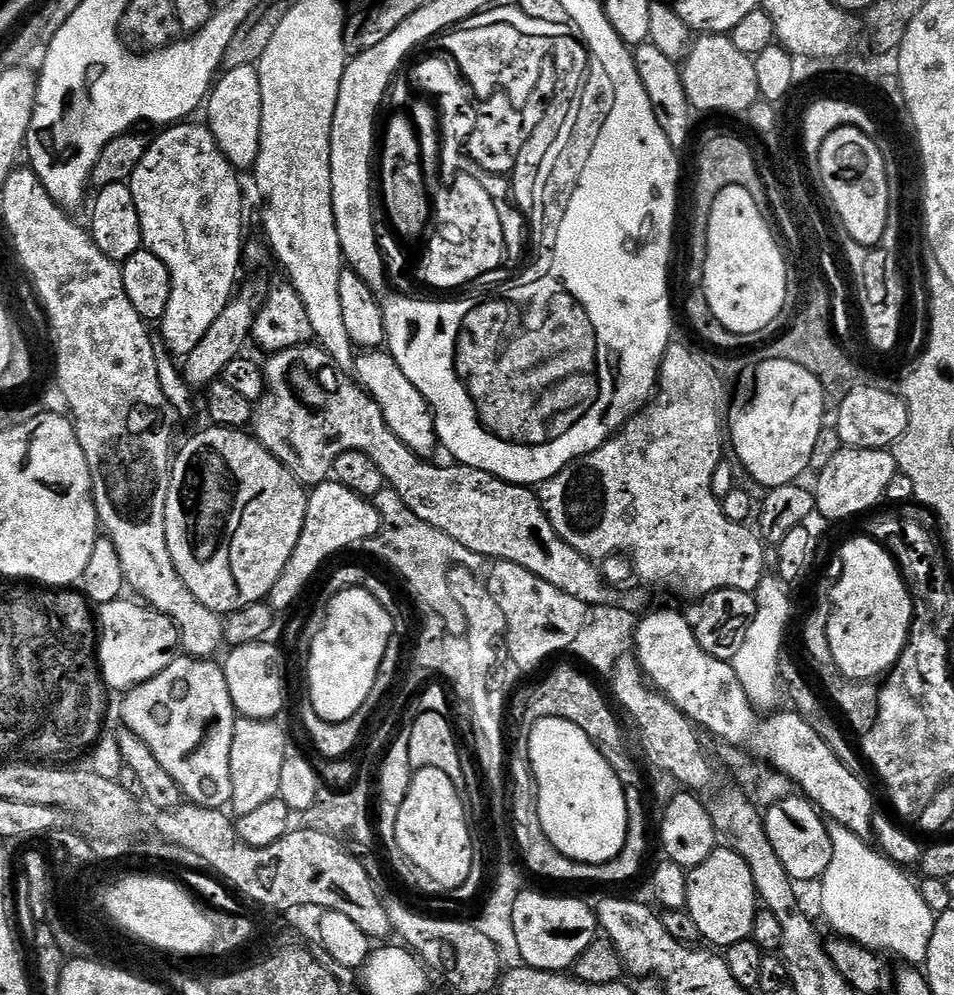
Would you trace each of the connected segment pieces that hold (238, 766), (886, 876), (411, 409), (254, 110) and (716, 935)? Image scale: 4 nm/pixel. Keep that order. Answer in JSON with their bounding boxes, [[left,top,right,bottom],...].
[[230,717,288,817],[820,823,937,965],[353,350,439,459],[206,64,262,170],[686,846,758,950]]

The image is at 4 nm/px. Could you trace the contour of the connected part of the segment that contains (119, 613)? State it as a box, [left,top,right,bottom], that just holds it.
[98,599,181,690]

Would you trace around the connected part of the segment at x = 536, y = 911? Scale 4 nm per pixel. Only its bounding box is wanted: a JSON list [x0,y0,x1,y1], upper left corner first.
[510,890,598,973]

